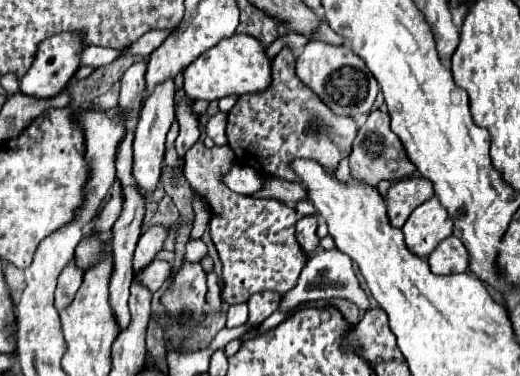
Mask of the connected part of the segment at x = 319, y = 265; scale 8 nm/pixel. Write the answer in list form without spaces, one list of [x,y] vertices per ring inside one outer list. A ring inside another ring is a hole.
[[[336,248],[332,250],[318,250],[316,254],[310,256],[308,264],[304,266],[304,272],[300,274],[298,278],[298,284],[296,288],[292,288],[280,302],[278,310],[280,312],[290,312],[294,310],[298,304],[302,302],[318,302],[318,300],[334,300],[334,298],[346,298],[350,302],[354,302],[362,312],[368,310],[368,298],[364,294],[364,290],[360,288],[358,284],[358,278],[354,274],[354,268],[352,268],[352,260],[350,256],[344,256],[344,252],[336,252]]]

